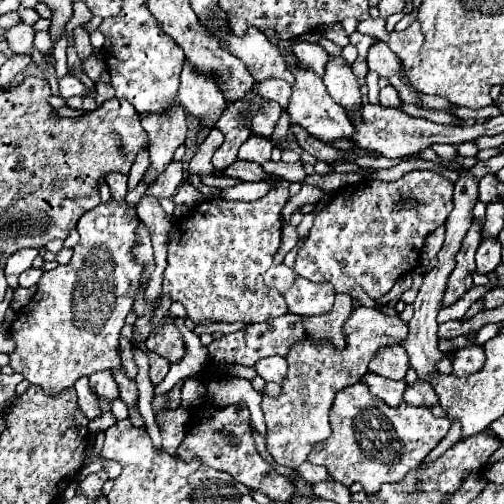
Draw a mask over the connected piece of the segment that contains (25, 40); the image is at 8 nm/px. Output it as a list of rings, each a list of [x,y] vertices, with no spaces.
[[[17,23],[15,27],[11,27],[7,31],[7,43],[9,43],[13,53],[29,54],[41,69],[45,69],[47,64],[43,59],[42,53],[34,47],[34,36],[35,31],[31,27],[27,27],[25,23]]]

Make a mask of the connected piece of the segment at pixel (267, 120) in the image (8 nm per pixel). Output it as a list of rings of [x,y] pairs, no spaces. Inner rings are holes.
[[[267,101],[257,115],[253,115],[247,125],[249,129],[255,133],[255,135],[261,135],[261,137],[271,137],[273,129],[275,129],[275,123],[281,115],[281,105],[277,101]]]

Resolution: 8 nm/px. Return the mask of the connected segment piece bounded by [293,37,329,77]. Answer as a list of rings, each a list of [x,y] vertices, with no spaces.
[[[295,37],[293,53],[299,57],[299,61],[301,61],[303,67],[311,69],[319,77],[325,75],[325,65],[327,65],[329,55],[327,55],[327,51],[319,43],[309,43],[309,41],[303,41],[303,39]]]

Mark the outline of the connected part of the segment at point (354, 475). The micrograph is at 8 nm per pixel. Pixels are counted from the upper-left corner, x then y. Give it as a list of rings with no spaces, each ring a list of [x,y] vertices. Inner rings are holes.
[[[363,381],[345,387],[335,395],[331,411],[329,411],[329,421],[331,421],[331,431],[333,431],[331,437],[321,443],[315,443],[307,461],[313,465],[325,467],[329,471],[331,479],[345,487],[349,487],[355,481],[361,483],[365,493],[369,493],[369,495],[377,493],[383,483],[401,481],[407,475],[407,471],[417,467],[437,447],[437,443],[447,435],[447,431],[451,427],[451,421],[447,417],[435,417],[429,407],[413,407],[407,403],[389,407],[381,399],[373,397]]]

